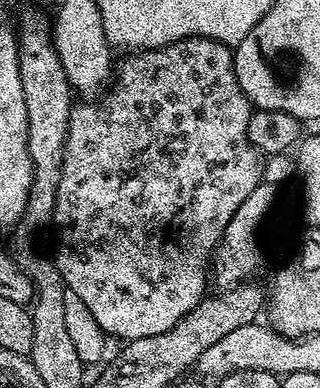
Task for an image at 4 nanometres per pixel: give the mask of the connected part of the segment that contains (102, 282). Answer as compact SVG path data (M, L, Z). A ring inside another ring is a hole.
M184 38L181 42L172 42L170 46L133 52L122 58L125 59L115 70L115 81L100 95L99 100L78 101L69 111L67 140L51 223L52 229L57 229L53 234L51 257L66 287L87 304L102 332L110 339L132 340L159 336L159 332L175 328L175 324L179 324L179 320L183 320L183 316L191 313L206 297L205 285L211 282L211 251L231 220L231 208L235 208L221 206L221 140L227 138L227 120L249 118L251 103L239 88L239 80L233 71L233 50L210 38Z

